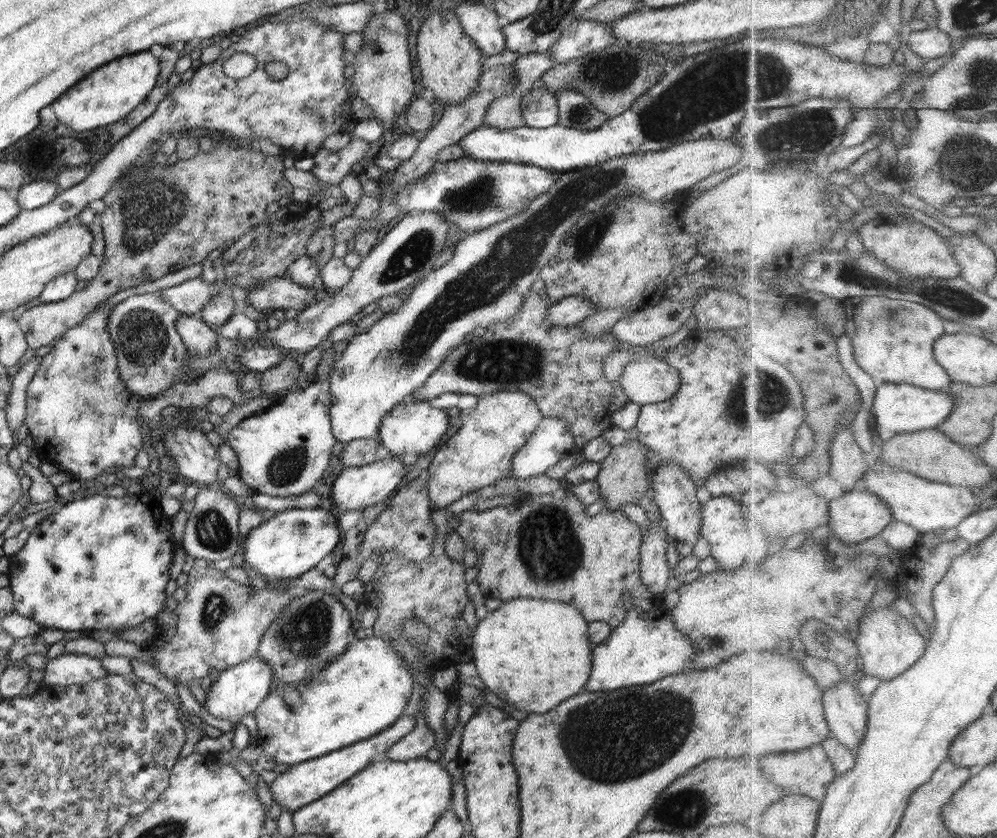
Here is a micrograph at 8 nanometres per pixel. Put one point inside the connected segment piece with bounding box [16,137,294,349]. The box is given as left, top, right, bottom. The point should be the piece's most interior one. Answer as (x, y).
(157, 219)

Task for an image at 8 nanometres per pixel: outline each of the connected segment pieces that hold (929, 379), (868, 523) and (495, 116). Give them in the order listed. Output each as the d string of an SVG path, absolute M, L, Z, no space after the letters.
M868 295L855 307L855 332L848 332L852 337L855 348L855 358L859 366L867 371L877 383L910 384L927 390L949 390L953 384L951 374L940 364L935 353L935 344L946 334L944 316L936 309L924 303L908 299L895 299L884 295Z
M868 490L846 492L845 495L831 501L831 522L829 524L832 534L853 547L864 540L870 541L895 520L891 506L882 500L879 494Z
M504 94L496 98L486 112L486 126L510 130L526 126L522 119L520 94Z

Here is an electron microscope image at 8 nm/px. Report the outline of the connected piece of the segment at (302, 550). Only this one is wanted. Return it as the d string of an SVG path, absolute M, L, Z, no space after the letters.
M292 507L286 509L286 512L278 512L244 537L244 560L256 573L262 575L262 578L274 580L276 584L279 578L297 578L314 568L338 546L342 533L337 518L325 509Z

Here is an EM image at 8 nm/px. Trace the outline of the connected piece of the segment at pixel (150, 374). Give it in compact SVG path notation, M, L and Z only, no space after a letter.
M158 292L130 296L108 313L107 331L114 345L118 372L132 394L142 398L160 398L174 383L199 377L189 372L187 362L190 354L175 329L180 315L184 314L165 302Z

